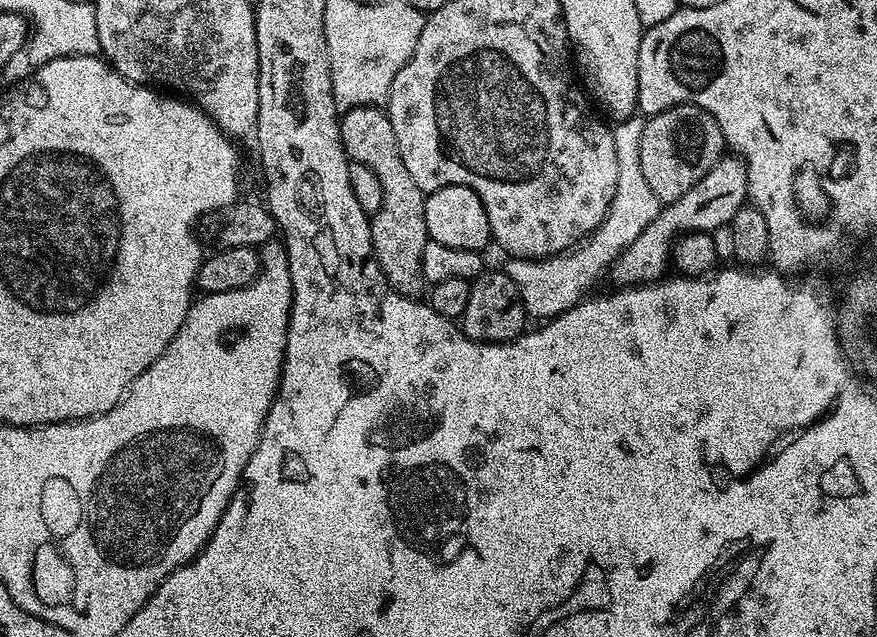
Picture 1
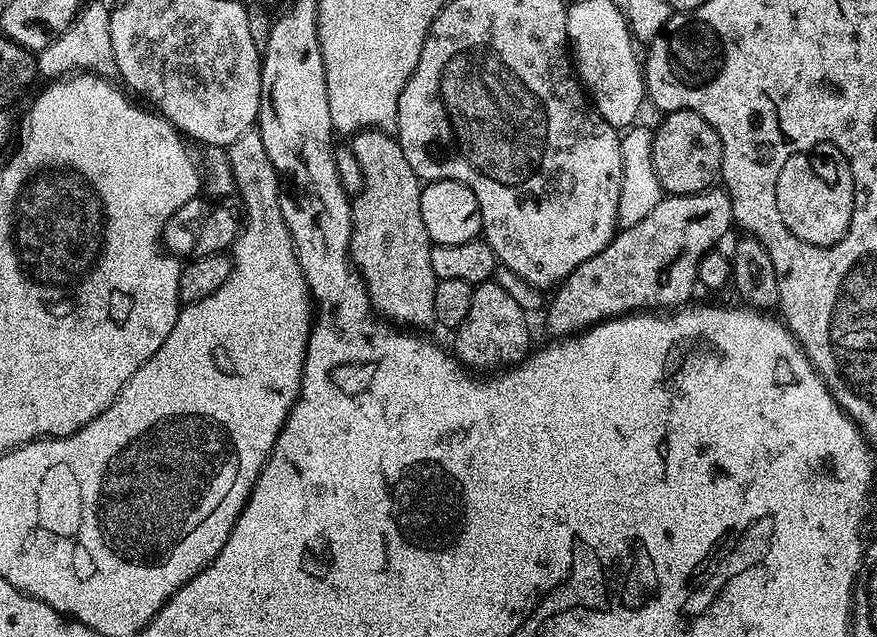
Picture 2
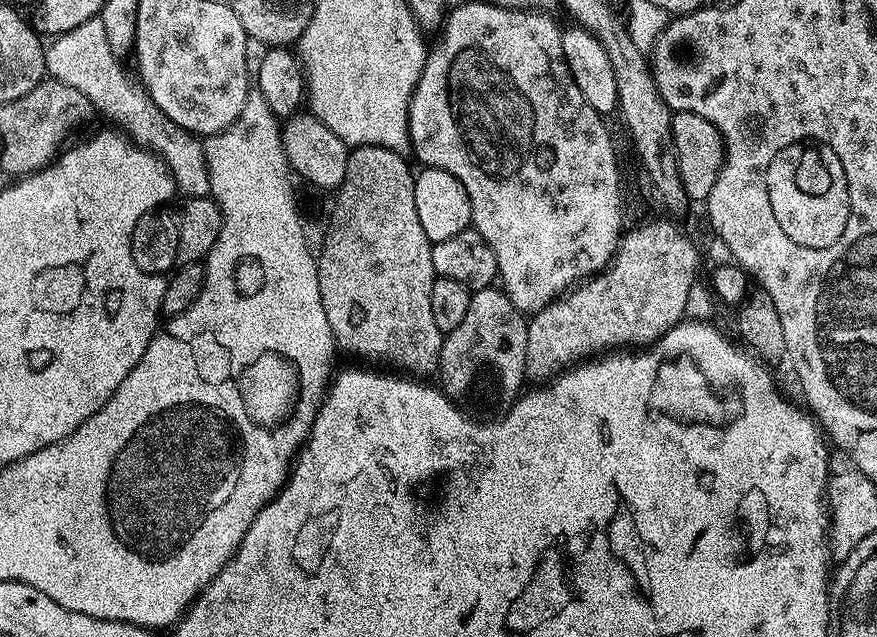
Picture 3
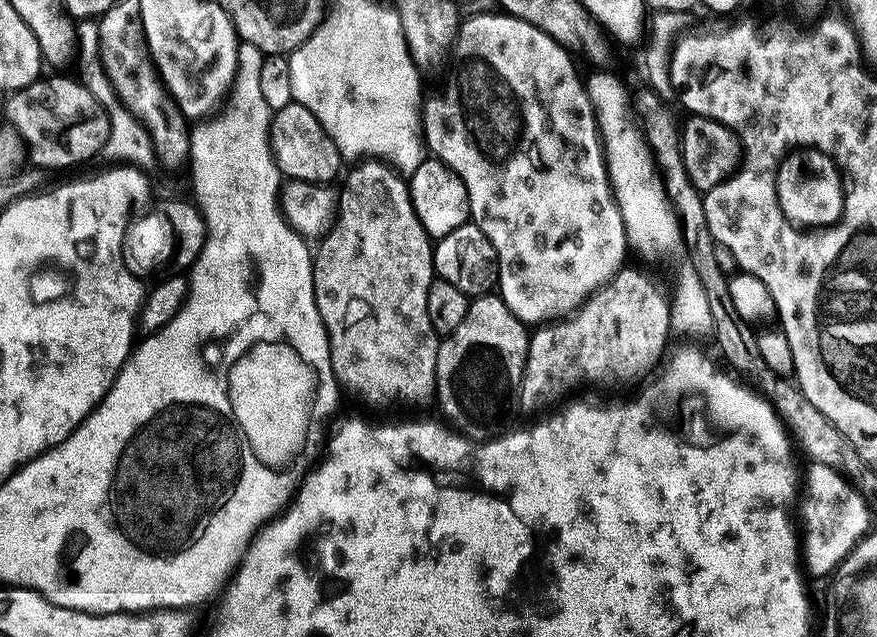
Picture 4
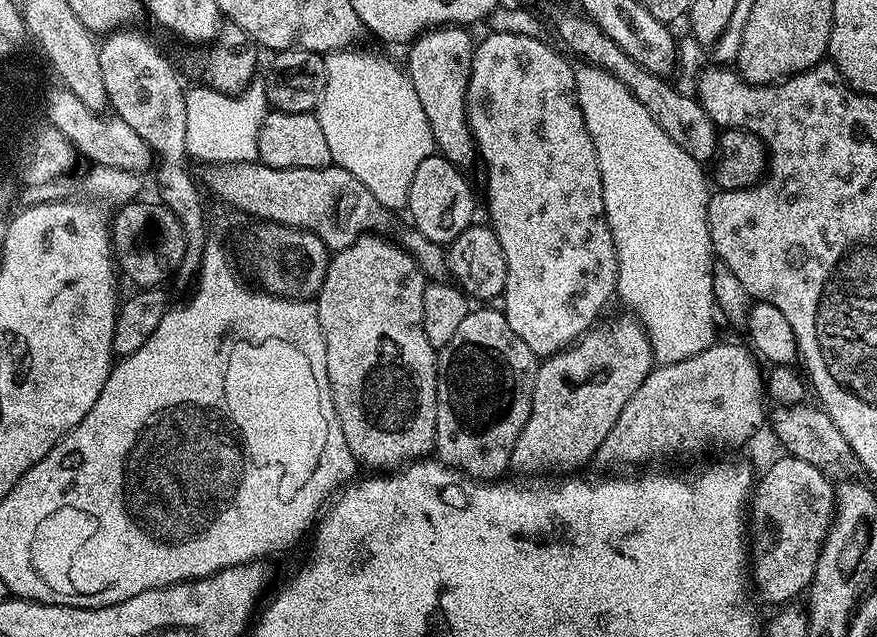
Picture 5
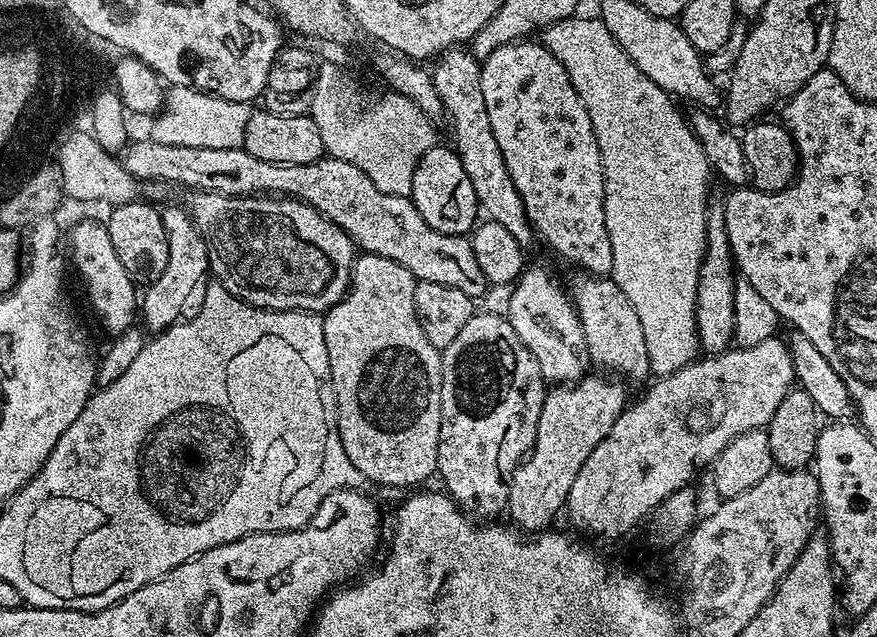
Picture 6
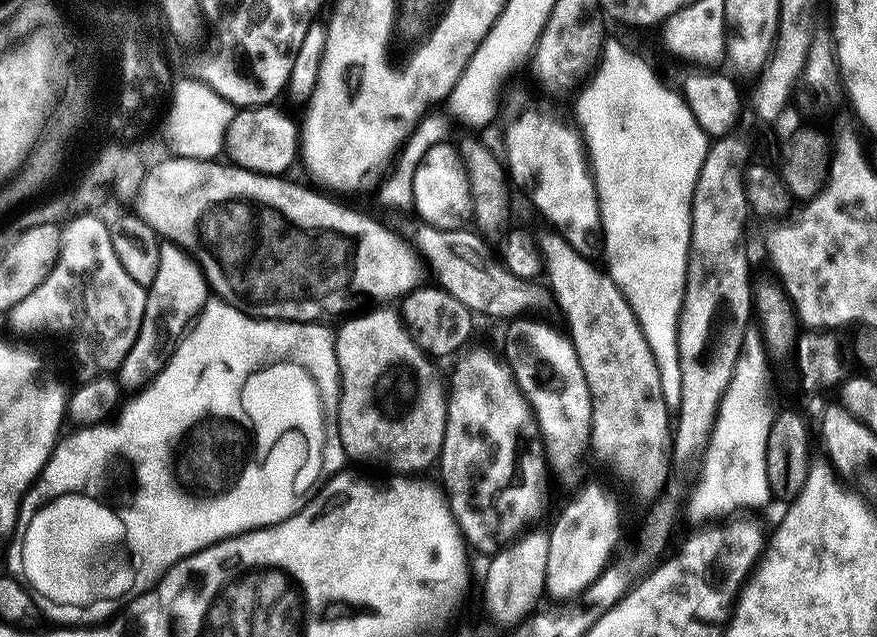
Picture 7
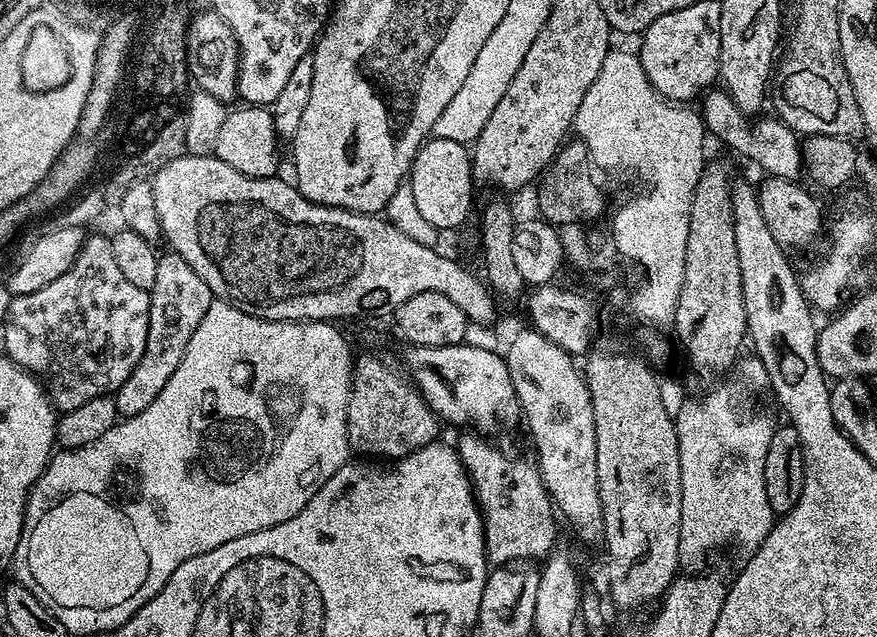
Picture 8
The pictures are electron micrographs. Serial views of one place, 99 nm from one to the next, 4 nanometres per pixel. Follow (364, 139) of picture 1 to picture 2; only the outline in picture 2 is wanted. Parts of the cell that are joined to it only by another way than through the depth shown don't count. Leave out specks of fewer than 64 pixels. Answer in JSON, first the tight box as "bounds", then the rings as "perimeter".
{"bounds":[350,130,436,330],"perimeter":[[[379,130],[357,132],[351,137],[350,147],[354,158],[358,158],[358,166],[362,166],[364,185],[352,200],[352,237],[350,238],[350,255],[356,265],[364,285],[368,287],[368,297],[373,309],[385,321],[408,330],[428,330],[433,327],[434,290],[436,275],[434,266],[430,266],[430,250],[433,242],[426,234],[426,225],[422,222],[422,206],[420,205],[420,177],[410,170],[410,162],[406,162],[406,154],[402,154],[402,146],[395,135]]]}

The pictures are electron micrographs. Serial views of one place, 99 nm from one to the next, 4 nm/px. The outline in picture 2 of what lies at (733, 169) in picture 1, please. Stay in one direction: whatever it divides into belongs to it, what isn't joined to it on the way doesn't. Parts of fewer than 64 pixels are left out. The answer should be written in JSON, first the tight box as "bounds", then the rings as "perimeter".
{"bounds":[546,186,734,337],"perimeter":[[[713,186],[704,192],[685,196],[665,195],[658,206],[654,206],[654,210],[650,210],[650,214],[638,222],[638,226],[620,228],[602,251],[594,254],[594,258],[586,258],[582,266],[578,266],[566,279],[560,281],[551,293],[552,301],[546,304],[548,328],[556,335],[553,337],[575,336],[604,320],[627,316],[633,312],[675,310],[687,305],[691,301],[688,299],[692,291],[698,288],[696,275],[702,258],[719,245],[716,243],[731,228],[734,228],[732,203],[723,187]]]}

